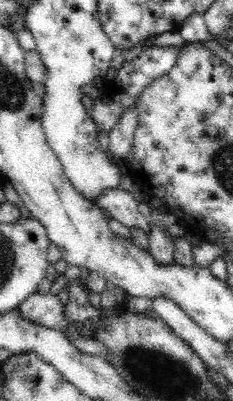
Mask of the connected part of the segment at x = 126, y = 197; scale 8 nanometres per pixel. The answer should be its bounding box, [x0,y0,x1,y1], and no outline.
[93,187,151,234]

